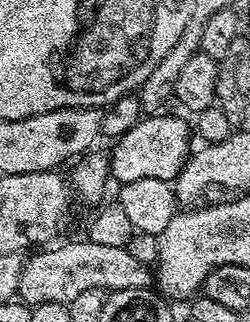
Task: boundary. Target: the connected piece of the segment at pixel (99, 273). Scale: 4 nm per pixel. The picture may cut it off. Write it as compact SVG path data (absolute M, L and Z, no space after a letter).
M88 238L61 244L43 247L31 255L35 255L31 260L29 257L23 263L17 294L17 299L22 303L33 306L44 302L60 302L68 306L72 298L76 298L83 290L105 288L107 293L111 293L147 287L147 265L132 258L129 247L100 246Z

